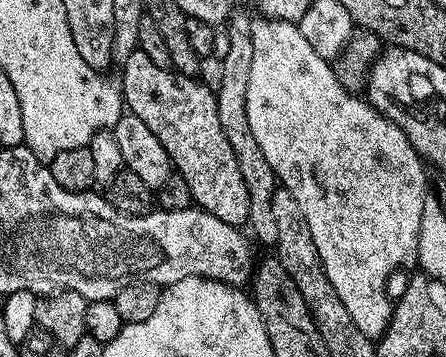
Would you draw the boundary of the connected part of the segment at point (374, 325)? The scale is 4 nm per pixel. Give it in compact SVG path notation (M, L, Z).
M264 17L259 21L252 25L249 34L251 60L249 81L245 85L245 113L251 136L253 141L257 141L265 161L269 161L282 190L288 191L293 201L297 201L313 237L323 272L329 277L337 297L341 297L341 305L349 309L349 317L355 322L355 328L368 339L378 340L391 320L393 306L392 300L387 300L383 292L383 282L394 271L408 266L406 261L399 261L401 251L395 249L397 237L401 237L399 243L403 243L403 237L407 237L407 221L403 221L405 217L399 201L395 201L397 205L393 209L395 221L381 221L381 209L373 203L367 203L367 193L363 189L369 185L371 191L373 185L381 185L383 191L385 181L385 187L391 185L389 189L397 197L409 187L409 183L419 191L421 185L429 185L429 175L423 172L424 160L419 158L415 146L397 125L379 114L366 98L346 91L339 84L334 66L319 56L313 45L305 41L305 37L301 37L294 22Z

